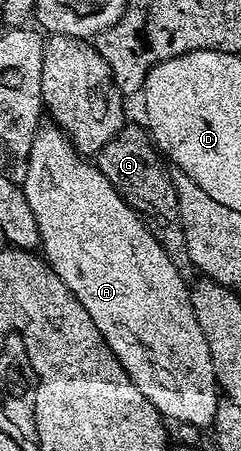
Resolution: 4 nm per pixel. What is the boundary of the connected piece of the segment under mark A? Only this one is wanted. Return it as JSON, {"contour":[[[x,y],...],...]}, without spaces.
{"contour":[[[40,125],[33,140],[33,148],[27,153],[25,165],[27,165],[27,171],[24,172],[23,178],[21,177],[21,185],[25,192],[25,200],[29,200],[29,208],[37,220],[37,232],[41,232],[39,245],[42,257],[53,268],[53,272],[57,272],[57,276],[61,276],[61,280],[65,280],[69,292],[73,292],[73,296],[77,296],[77,300],[81,300],[81,308],[85,308],[85,312],[89,312],[93,324],[97,324],[97,332],[101,332],[105,344],[113,352],[113,356],[119,361],[121,368],[125,368],[129,380],[133,380],[137,392],[141,392],[141,396],[145,396],[145,400],[149,400],[149,404],[153,404],[153,408],[157,408],[164,419],[171,421],[172,418],[173,421],[184,422],[187,426],[214,427],[217,408],[221,401],[221,391],[219,383],[215,380],[213,356],[209,356],[209,344],[205,340],[205,332],[201,332],[201,324],[197,324],[197,316],[193,312],[189,282],[178,274],[177,268],[173,266],[173,260],[169,260],[169,256],[165,256],[165,248],[161,248],[161,244],[157,244],[153,232],[149,232],[147,223],[120,196],[117,188],[113,188],[113,184],[109,184],[109,180],[105,180],[98,165],[80,154],[64,130],[57,125]]]}

